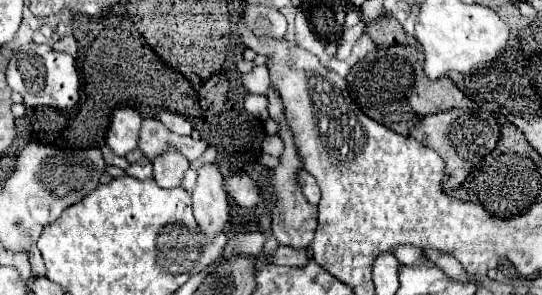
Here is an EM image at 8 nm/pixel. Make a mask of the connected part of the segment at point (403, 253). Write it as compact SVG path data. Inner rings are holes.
M410 244L394 246L392 254L398 258L398 262L404 262L404 264L412 264L412 262L416 262L416 258L424 256L422 248L416 248L416 246L410 246Z

